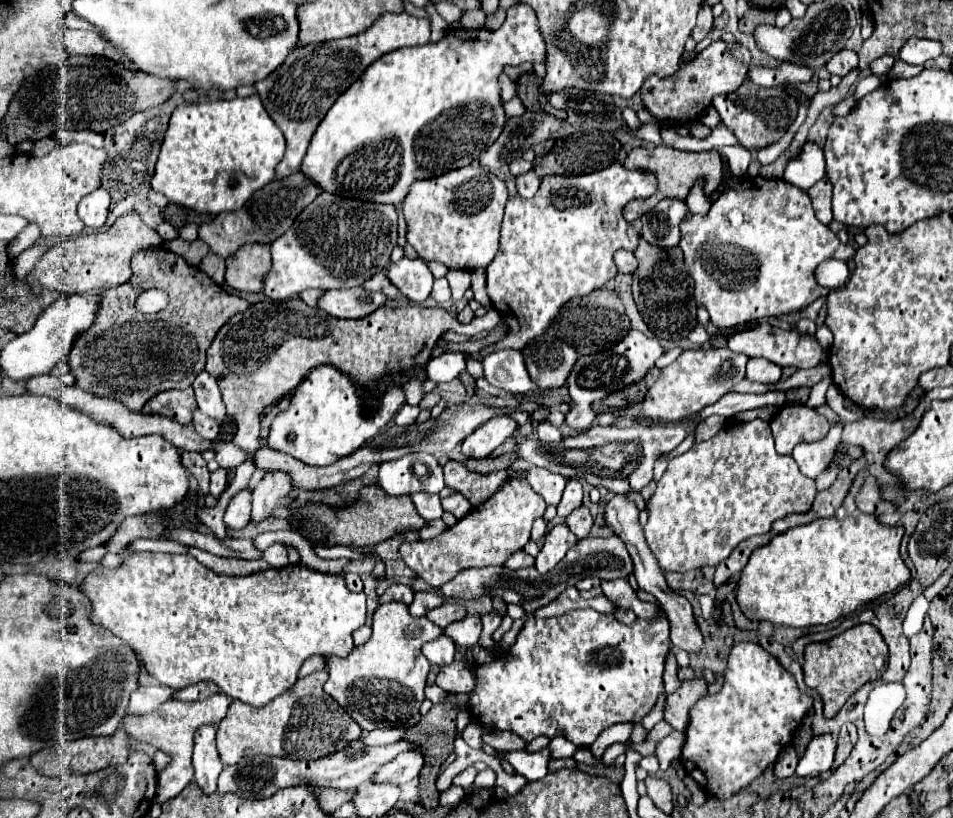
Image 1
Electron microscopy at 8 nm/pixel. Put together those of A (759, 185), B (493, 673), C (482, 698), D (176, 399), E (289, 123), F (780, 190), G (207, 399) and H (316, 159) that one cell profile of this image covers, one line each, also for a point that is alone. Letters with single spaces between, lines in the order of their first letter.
A F
B C
D
E
G
H

